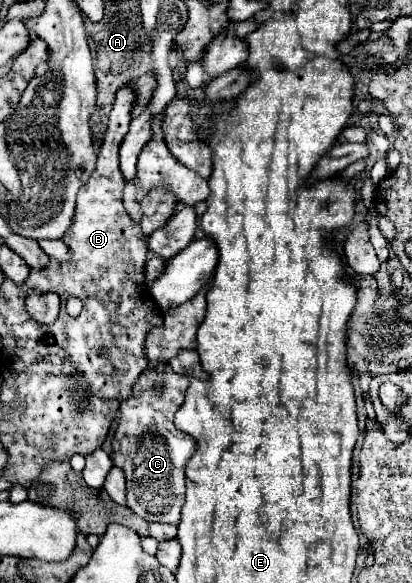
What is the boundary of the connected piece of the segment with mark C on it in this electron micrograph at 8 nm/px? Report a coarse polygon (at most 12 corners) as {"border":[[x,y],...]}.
{"border":[[144,371],[112,461],[126,505],[176,525],[196,443],[174,427],[188,377]]}

